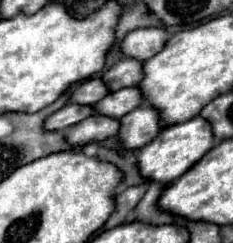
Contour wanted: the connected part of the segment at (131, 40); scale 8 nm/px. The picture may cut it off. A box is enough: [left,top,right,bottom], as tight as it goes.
[120,27,168,61]

